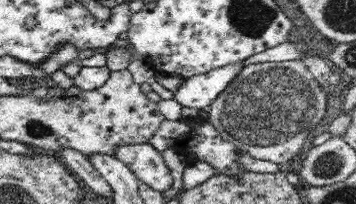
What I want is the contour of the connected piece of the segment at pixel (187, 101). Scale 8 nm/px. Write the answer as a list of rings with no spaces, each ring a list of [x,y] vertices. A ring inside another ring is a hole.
[[[242,62],[228,64],[186,79],[181,79],[172,98],[182,107],[205,110],[226,89],[226,86],[243,68]]]

